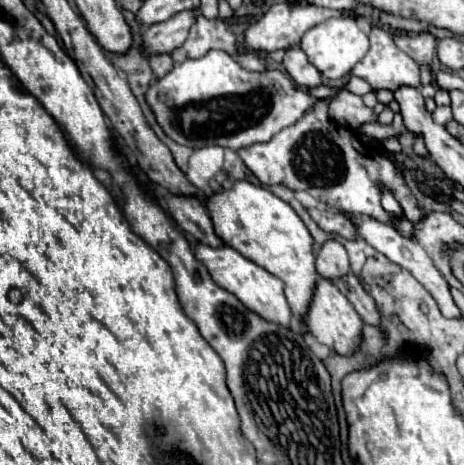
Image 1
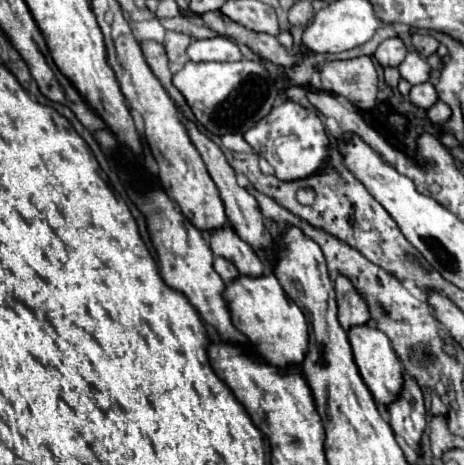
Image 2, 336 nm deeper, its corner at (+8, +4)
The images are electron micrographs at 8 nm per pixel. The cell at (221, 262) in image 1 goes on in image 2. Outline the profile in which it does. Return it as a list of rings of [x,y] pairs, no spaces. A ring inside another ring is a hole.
[[[274,274],[234,278],[226,290],[224,300],[228,304],[232,324],[250,340],[252,348],[262,354],[270,364],[284,368],[286,364],[300,364],[308,348],[308,324],[296,302],[284,292]]]

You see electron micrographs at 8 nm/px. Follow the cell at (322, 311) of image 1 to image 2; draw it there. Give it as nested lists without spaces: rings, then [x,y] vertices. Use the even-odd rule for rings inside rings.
[[[362,324],[362,326],[352,326],[348,330],[348,340],[350,340],[352,352],[354,352],[354,362],[356,362],[358,370],[360,370],[360,376],[362,376],[364,384],[368,386],[368,390],[372,392],[376,402],[388,406],[400,394],[402,372],[404,372],[402,362],[398,360],[388,336],[384,332],[380,332],[378,328]]]

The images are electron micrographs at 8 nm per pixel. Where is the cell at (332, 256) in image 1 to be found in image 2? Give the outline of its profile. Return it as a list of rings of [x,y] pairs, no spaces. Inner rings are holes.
[[[338,274],[334,280],[334,290],[336,290],[336,302],[338,302],[338,320],[344,330],[356,324],[366,324],[370,318],[368,304],[366,300],[358,294],[350,278],[344,274]]]

